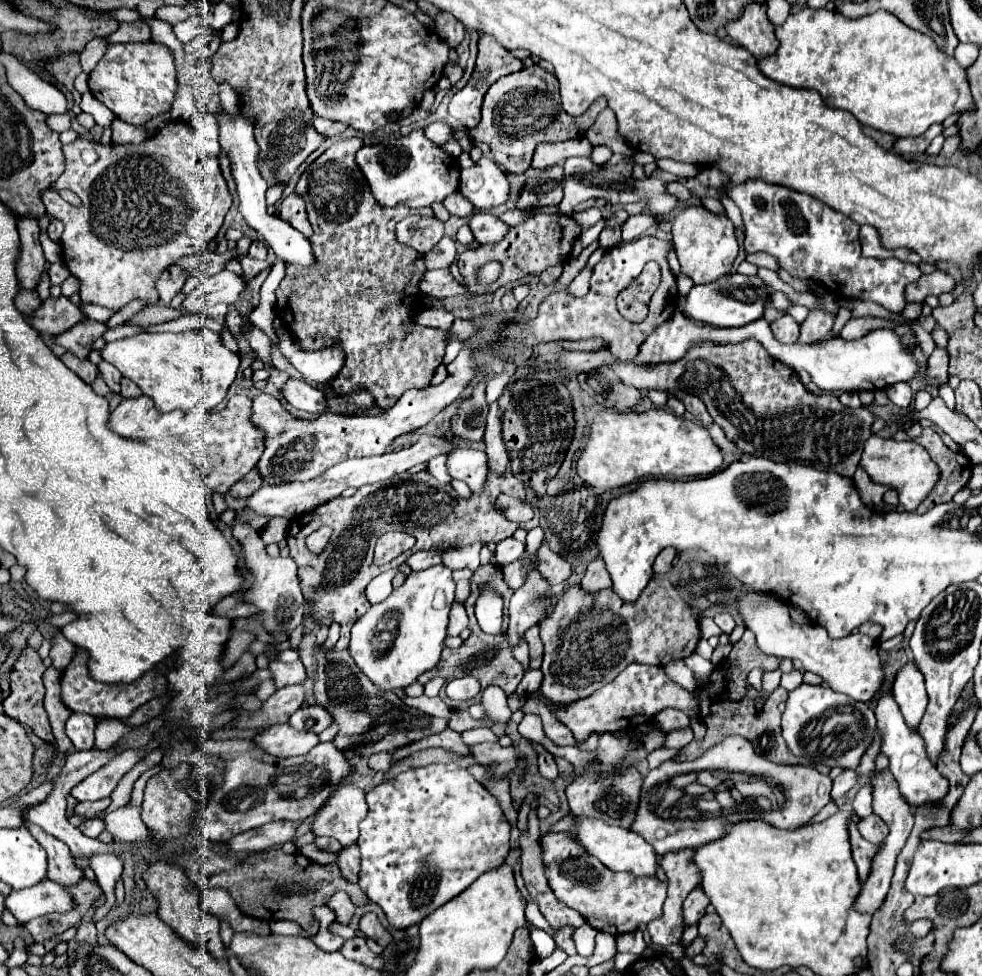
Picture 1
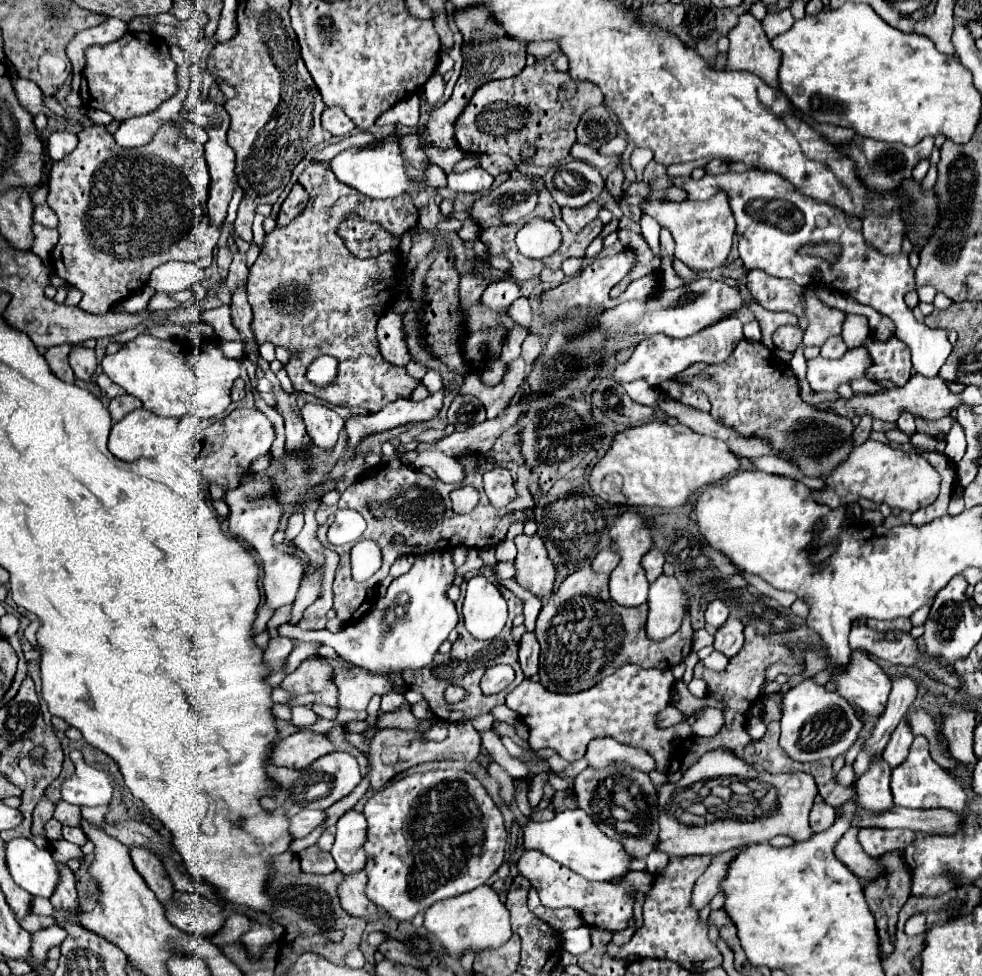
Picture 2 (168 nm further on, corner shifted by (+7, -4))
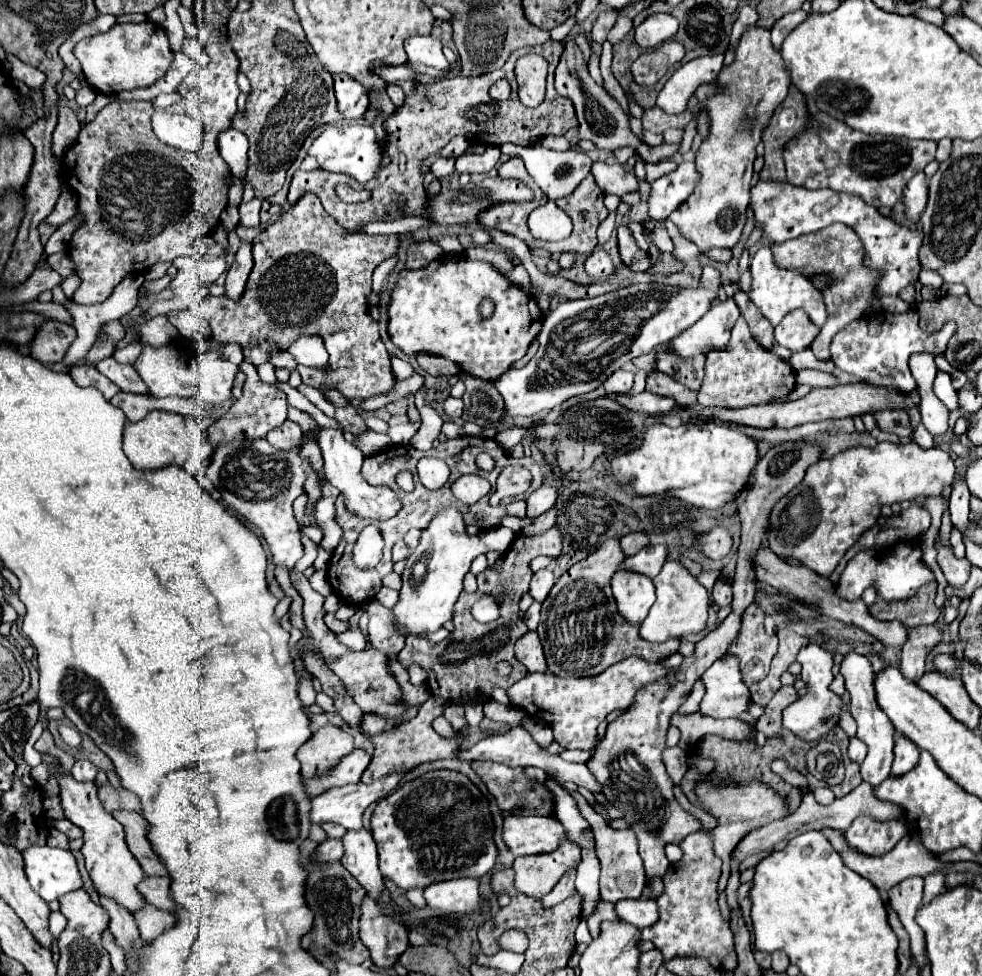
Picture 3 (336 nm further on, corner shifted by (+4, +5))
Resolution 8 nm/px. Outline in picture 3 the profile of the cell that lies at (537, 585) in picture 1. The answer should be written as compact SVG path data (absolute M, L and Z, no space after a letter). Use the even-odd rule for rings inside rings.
M541 485L527 499L527 517L539 517L541 513L549 511L555 505L555 499L557 499L557 491L549 485Z

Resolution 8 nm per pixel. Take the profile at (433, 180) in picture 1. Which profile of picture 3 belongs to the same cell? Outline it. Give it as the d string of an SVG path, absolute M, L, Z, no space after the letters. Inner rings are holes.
M343 123L337 127L327 127L311 145L309 155L317 157L319 167L325 171L333 173L345 173L355 177L359 183L367 183L379 173L381 159L383 159L383 149L377 141L377 135L373 127L369 125L359 125L359 123Z

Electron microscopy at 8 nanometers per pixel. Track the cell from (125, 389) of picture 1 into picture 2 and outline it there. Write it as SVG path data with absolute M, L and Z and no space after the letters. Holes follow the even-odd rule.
M130 394L116 396L116 398L112 398L112 400L108 402L108 410L110 410L114 422L120 422L126 414L130 414L130 412L136 410L136 408L140 408L140 400L136 400L136 398L130 396Z

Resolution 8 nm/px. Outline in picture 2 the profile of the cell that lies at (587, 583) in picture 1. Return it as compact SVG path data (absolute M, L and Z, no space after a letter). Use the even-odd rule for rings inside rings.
M604 548L604 550L594 558L592 566L594 566L596 572L606 572L606 574L610 574L610 572L618 566L618 562L620 562L618 552L616 552L614 548Z

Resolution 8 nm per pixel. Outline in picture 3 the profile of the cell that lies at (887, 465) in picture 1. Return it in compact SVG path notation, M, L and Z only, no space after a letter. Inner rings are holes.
M915 441L911 443L877 443L877 447L851 447L839 455L829 459L821 459L811 465L805 473L803 483L791 489L783 499L779 499L771 511L771 531L767 533L767 545L779 557L793 557L803 561L805 567L811 571L827 577L845 551L869 529L875 525L877 517L881 515L881 505L901 503L901 501L915 501L917 497L931 497L941 495L945 487L951 485L955 475L955 463L947 451L941 447L923 449Z

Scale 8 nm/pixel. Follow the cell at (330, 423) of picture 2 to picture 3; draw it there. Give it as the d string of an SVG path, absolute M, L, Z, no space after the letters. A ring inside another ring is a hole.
M321 427L319 429L319 447L321 447L323 459L325 459L325 479L345 495L345 505L349 511L355 511L363 517L371 517L377 521L391 519L393 515L397 515L397 511L401 509L401 499L387 485L375 487L375 485L369 485L367 481L363 481L363 477L361 477L363 453L355 445L345 441L343 431L331 429L331 427Z

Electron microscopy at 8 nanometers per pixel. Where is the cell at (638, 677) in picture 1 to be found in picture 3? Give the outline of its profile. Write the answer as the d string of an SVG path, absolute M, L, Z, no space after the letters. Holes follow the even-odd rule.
M627 657L611 667L607 667L601 675L595 677L555 677L551 673L527 673L513 687L507 689L507 695L513 705L521 709L531 707L531 715L537 715L545 721L555 741L563 749L581 749L587 751L595 745L599 723L615 709L627 709L629 703L635 701L639 689L657 683L667 677L669 669L661 663L649 663L639 657Z

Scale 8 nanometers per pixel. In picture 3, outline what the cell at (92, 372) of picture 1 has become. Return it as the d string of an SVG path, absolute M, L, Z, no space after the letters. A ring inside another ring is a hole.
M49 321L43 323L39 329L33 347L31 347L31 357L41 361L43 365L55 365L61 363L67 355L69 345L75 341L77 331L73 325L59 323L59 321Z

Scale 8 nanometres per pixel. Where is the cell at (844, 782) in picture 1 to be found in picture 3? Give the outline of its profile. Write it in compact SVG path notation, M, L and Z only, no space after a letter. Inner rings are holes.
M853 737L853 739L851 739L851 745L849 745L849 751L847 751L849 759L859 765L859 763L863 763L865 753L867 753L867 745L865 745L863 741L859 741L857 737Z

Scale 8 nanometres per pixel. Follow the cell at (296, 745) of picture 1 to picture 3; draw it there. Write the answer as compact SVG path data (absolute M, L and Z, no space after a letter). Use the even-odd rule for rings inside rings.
M325 725L313 733L307 743L297 751L301 763L301 775L313 777L315 773L325 773L337 765L337 761L351 753L353 737L335 725Z

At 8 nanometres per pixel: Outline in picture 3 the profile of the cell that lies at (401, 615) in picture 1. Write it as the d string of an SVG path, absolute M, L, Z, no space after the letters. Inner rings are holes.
M455 507L443 509L431 521L431 525L421 531L421 543L413 551L413 555L407 559L405 571L401 575L403 585L399 589L399 601L391 609L393 615L395 615L395 629L401 631L405 637L407 635L419 635L421 637L421 635L429 635L429 633L441 629L447 621L453 619L453 609L455 609L459 593L463 591L463 577L469 571L471 561L477 555L487 553L487 551L507 551L507 547L511 545L513 537L515 537L515 533L511 529L507 529L507 527L493 527L493 529L477 533L477 535L467 535L465 533L465 523L463 523L463 517L461 517L459 509L455 509Z

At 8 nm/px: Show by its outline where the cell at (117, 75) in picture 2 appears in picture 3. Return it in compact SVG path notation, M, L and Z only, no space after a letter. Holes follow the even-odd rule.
M117 23L107 33L83 39L75 45L75 57L83 65L83 75L93 91L103 95L117 95L121 91L151 87L165 77L173 63L173 51L167 33L159 23Z

